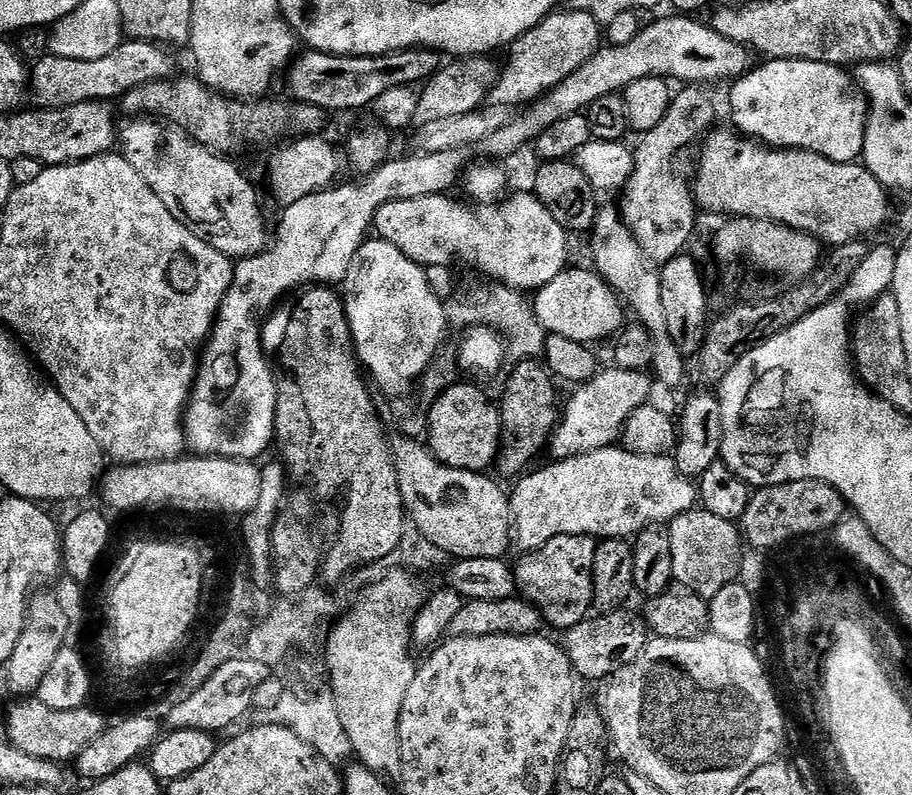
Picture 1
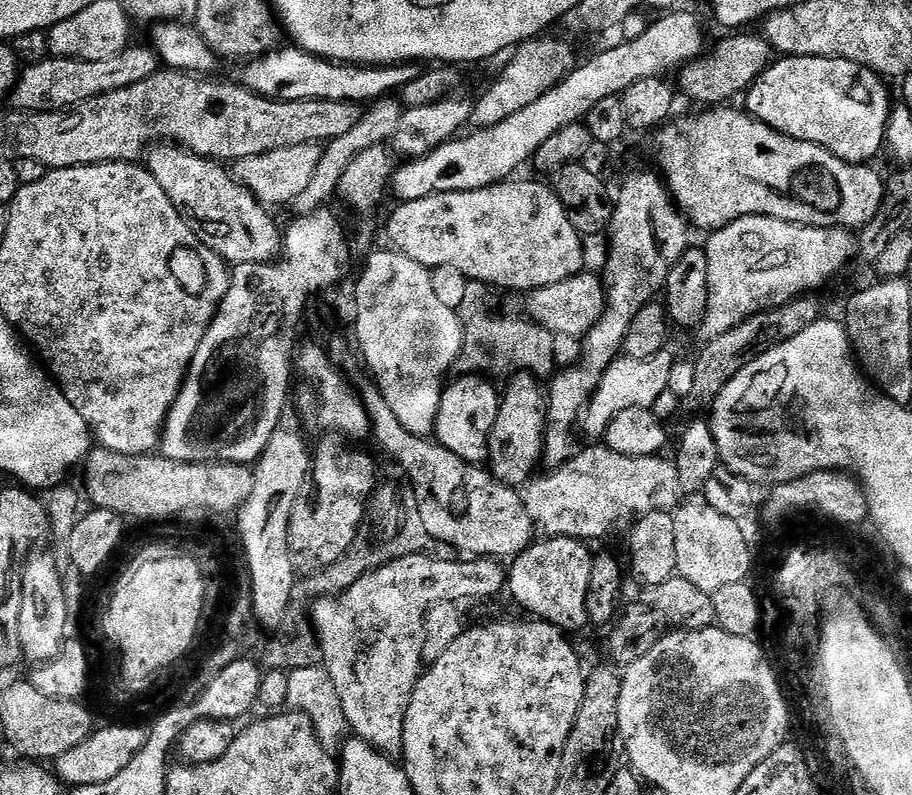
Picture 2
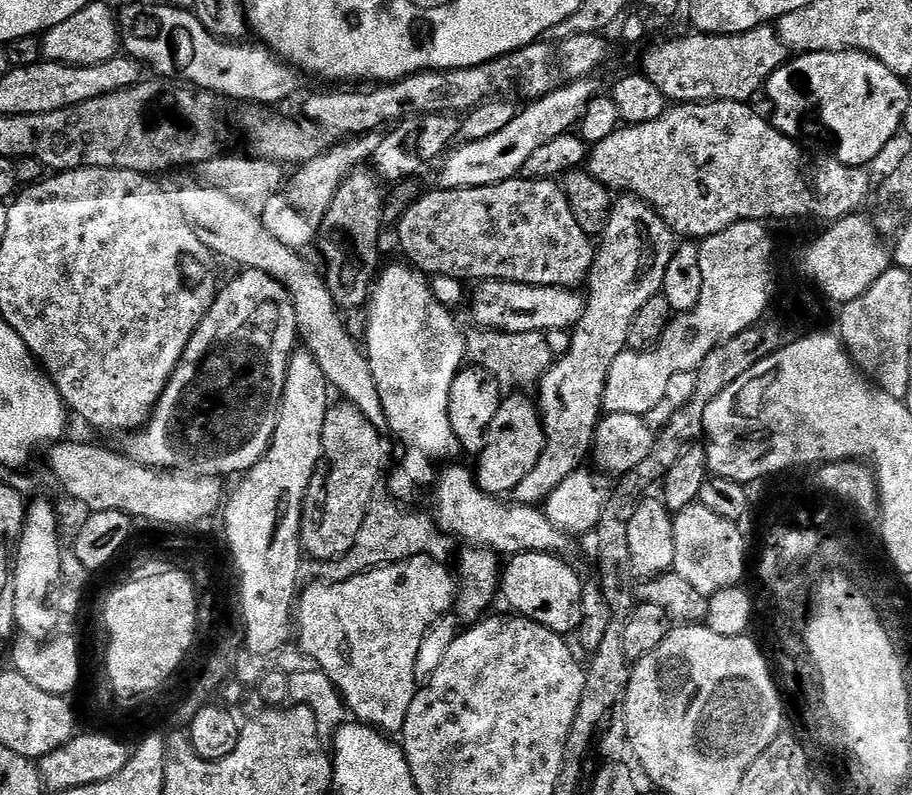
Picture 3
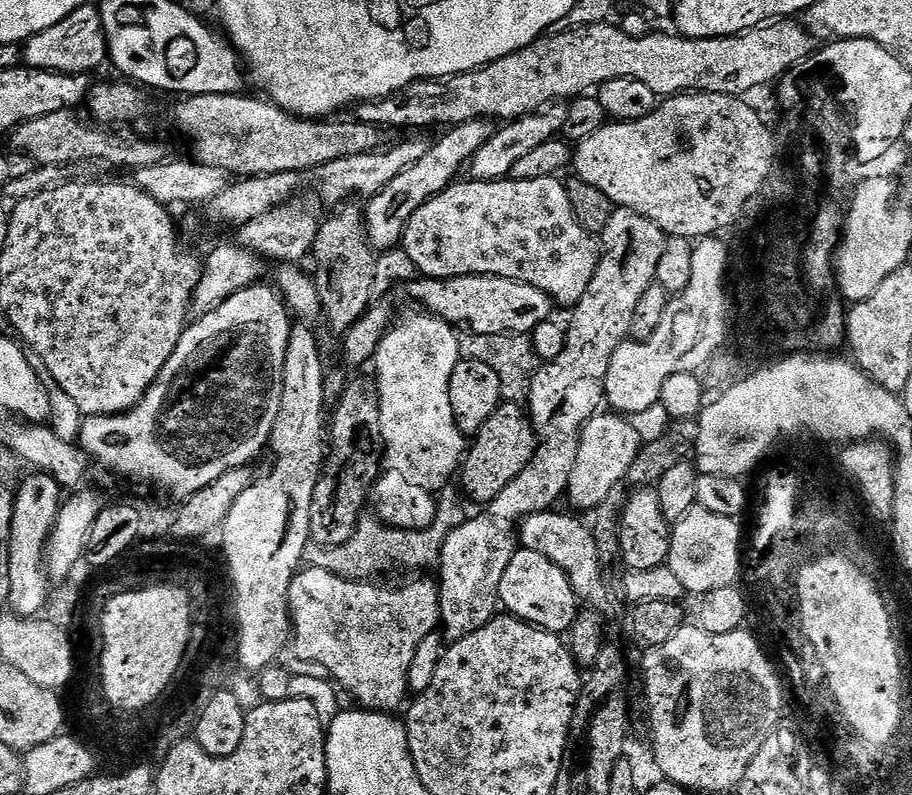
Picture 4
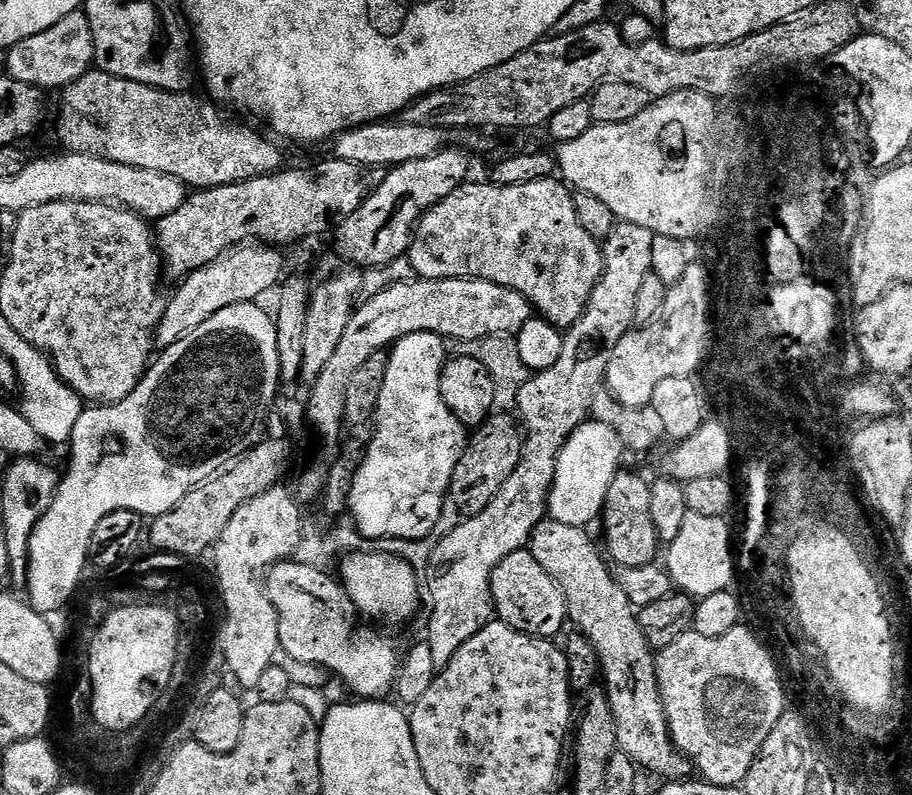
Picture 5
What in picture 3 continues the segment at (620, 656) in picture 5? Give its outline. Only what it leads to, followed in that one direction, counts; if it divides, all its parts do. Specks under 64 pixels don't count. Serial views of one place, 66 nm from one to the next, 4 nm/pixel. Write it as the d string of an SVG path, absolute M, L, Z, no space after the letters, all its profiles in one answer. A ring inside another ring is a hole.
M456 464L439 473L434 481L436 488L436 512L434 519L441 532L465 540L465 545L491 550L501 557L511 558L523 552L567 553L569 537L539 507L531 504L505 502L491 496L476 485L471 467Z

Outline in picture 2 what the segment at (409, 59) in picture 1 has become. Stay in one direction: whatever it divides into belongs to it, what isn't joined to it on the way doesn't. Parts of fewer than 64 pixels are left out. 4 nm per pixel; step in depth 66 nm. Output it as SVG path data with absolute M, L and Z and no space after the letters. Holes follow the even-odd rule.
M295 46L281 47L247 61L238 76L239 83L259 96L271 100L329 100L350 102L361 106L371 105L399 93L409 82L414 82L426 70L420 62L406 64L342 64L323 60Z

